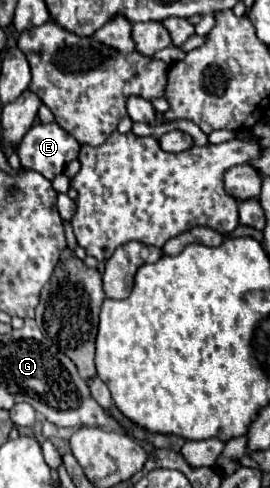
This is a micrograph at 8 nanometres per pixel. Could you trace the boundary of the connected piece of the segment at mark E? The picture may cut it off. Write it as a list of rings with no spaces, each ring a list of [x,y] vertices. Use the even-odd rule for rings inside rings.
[[[37,123],[19,143],[17,155],[23,169],[37,171],[45,179],[53,181],[63,173],[67,163],[77,159],[79,143],[57,123]]]

